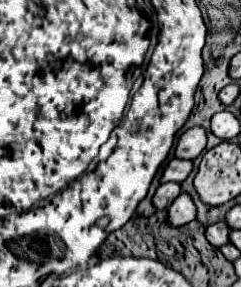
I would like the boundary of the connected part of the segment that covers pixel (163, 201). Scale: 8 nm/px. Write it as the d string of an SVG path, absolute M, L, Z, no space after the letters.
M174 181L162 183L162 185L158 187L156 195L154 195L154 207L156 207L156 209L166 209L166 207L170 207L172 201L174 201L180 193L182 193L180 183L174 183Z

